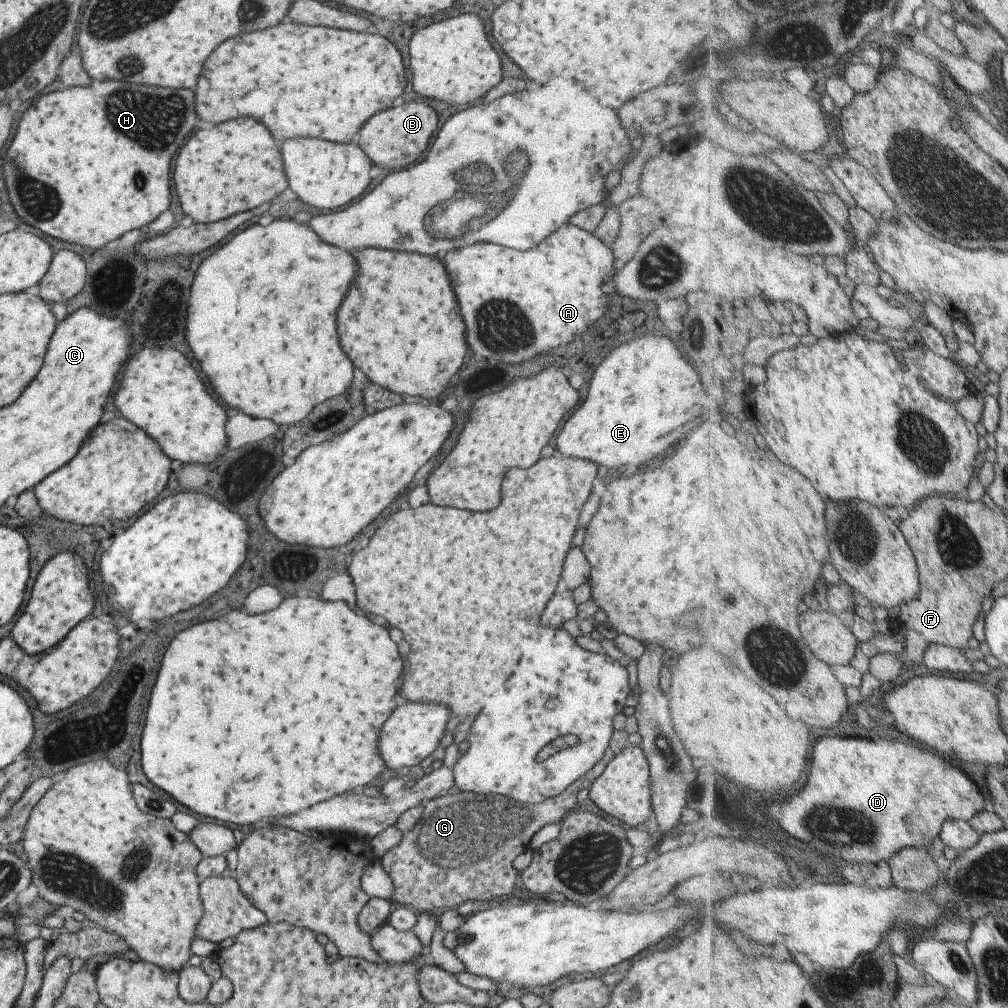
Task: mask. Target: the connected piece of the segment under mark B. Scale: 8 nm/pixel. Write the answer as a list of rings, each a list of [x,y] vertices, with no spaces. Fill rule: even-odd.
[[[403,102],[371,116],[357,132],[357,145],[365,152],[371,165],[399,171],[420,161],[421,154],[428,149],[429,140],[439,128],[437,124],[439,122],[431,106],[423,102]]]

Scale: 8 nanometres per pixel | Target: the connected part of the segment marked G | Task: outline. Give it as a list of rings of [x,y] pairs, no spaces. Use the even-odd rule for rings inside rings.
[[[615,730],[610,737],[601,760],[597,760],[585,774],[581,774],[578,780],[571,782],[562,794],[543,800],[541,803],[519,804],[511,798],[503,796],[483,796],[481,794],[470,795],[469,792],[450,790],[439,798],[429,800],[423,804],[420,820],[407,832],[403,833],[399,843],[385,852],[380,859],[380,866],[391,880],[393,886],[393,902],[399,906],[411,908],[416,913],[430,910],[441,910],[441,908],[457,908],[466,900],[491,901],[500,898],[502,895],[513,893],[516,878],[518,876],[514,859],[525,850],[530,844],[530,838],[543,828],[546,824],[561,823],[568,812],[576,809],[577,792],[587,788],[597,779],[597,776],[605,769],[605,766],[616,754],[625,748],[629,743],[628,734],[625,730]]]

